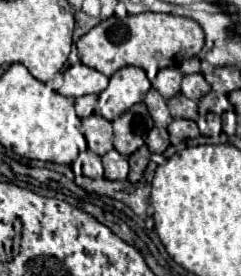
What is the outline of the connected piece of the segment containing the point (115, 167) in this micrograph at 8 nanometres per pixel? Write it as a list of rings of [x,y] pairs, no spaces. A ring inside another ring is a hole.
[[[108,151],[102,157],[104,163],[104,177],[110,181],[126,179],[128,177],[128,159],[122,157],[118,151]]]

